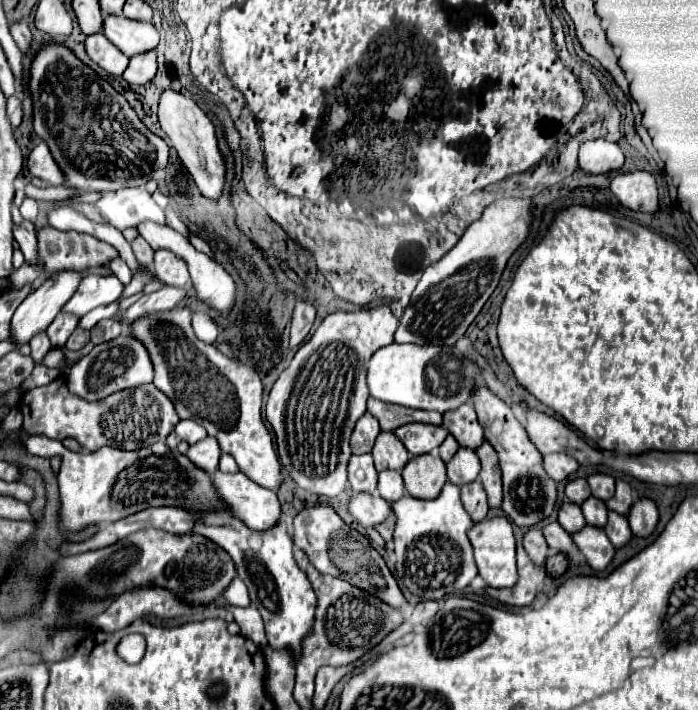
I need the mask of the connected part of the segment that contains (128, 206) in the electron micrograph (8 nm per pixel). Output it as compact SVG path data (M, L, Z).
M121 188L115 192L105 192L97 202L97 208L117 230L133 228L145 220L165 224L163 210L155 204L145 188Z

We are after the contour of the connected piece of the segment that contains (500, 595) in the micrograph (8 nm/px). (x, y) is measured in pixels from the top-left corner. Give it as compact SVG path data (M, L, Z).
M517 542L517 568L519 568L519 582L513 588L503 588L503 590L487 588L487 592L501 604L529 606L533 602L533 598L537 596L537 592L541 590L545 572L541 568L533 566L533 562L529 560L521 542Z

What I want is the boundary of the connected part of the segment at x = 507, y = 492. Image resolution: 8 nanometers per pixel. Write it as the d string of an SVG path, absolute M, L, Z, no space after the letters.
M477 386L471 404L477 410L477 418L485 430L485 440L491 442L499 456L499 466L503 474L503 504L501 510L505 516L519 528L531 528L541 520L549 518L557 504L557 482L543 472L543 456L531 444L527 430L515 418L513 408L495 396L487 386Z

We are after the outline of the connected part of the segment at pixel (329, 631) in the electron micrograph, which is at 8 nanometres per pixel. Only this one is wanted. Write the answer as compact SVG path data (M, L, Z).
M293 548L293 554L295 554L299 568L305 570L317 594L315 624L313 624L311 636L303 638L301 660L297 664L297 680L315 680L315 672L325 664L343 666L343 664L355 662L403 622L403 614L397 608L391 608L389 604L379 600L377 596L371 596L369 592L363 592L361 588L341 578L333 578L329 574L317 572L309 564L309 558L305 556L301 548Z

